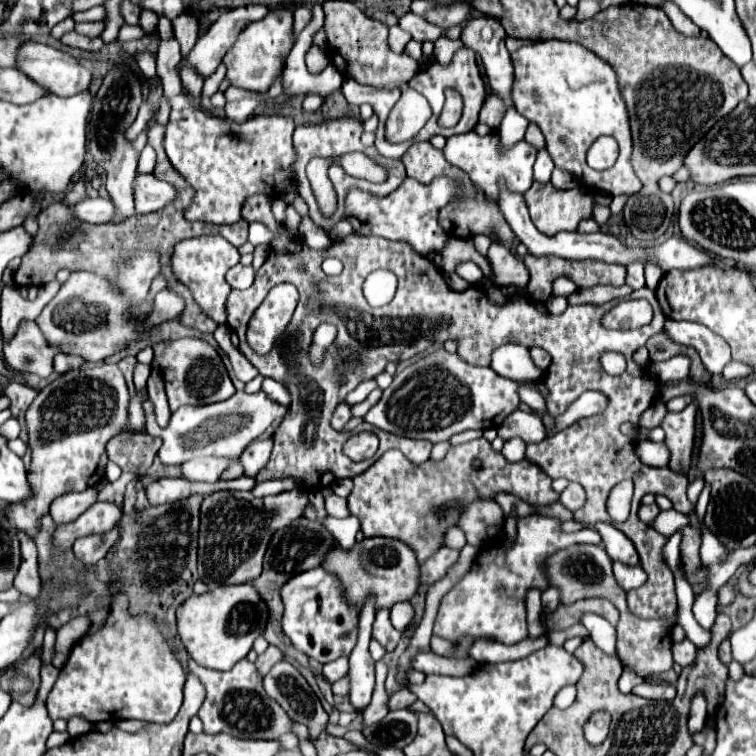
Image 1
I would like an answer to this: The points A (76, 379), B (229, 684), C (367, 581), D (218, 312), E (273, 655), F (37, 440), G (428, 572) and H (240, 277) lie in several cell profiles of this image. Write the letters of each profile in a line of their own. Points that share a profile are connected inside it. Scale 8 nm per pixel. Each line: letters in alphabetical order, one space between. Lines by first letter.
A F
B
C
D
E
G
H

